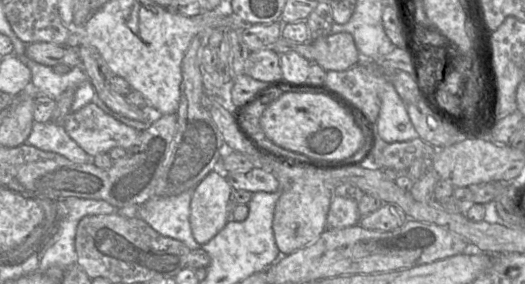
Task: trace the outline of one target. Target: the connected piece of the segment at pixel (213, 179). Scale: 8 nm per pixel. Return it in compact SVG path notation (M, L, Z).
M220 167L211 171L194 189L190 204L190 226L194 239L205 244L216 236L227 223L227 205L233 187L220 173Z

